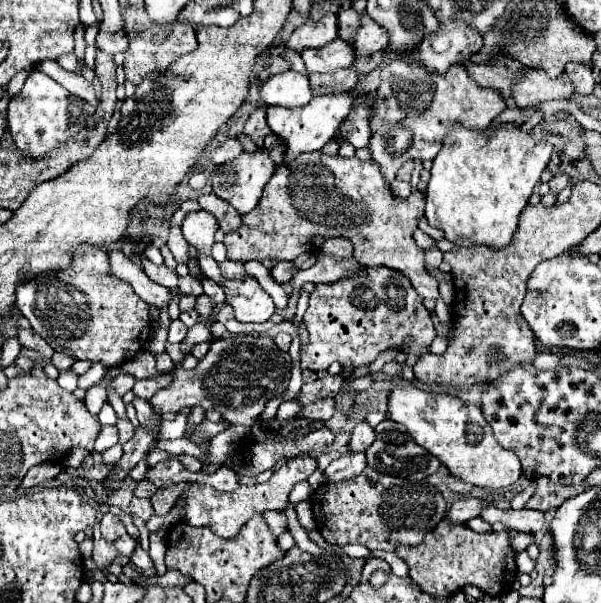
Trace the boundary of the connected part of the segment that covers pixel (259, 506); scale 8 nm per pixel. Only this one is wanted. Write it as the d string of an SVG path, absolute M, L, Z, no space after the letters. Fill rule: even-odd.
M298 456L298 458L290 458L280 470L276 470L272 474L272 478L264 484L264 486L246 486L240 484L234 492L216 492L212 486L192 486L188 488L182 498L184 502L184 520L192 526L208 526L212 528L218 536L222 538L232 538L238 534L240 526L254 516L256 512L266 512L266 510L284 510L288 506L288 496L292 492L292 488L302 482L308 480L308 476L318 468L316 458L312 456Z

